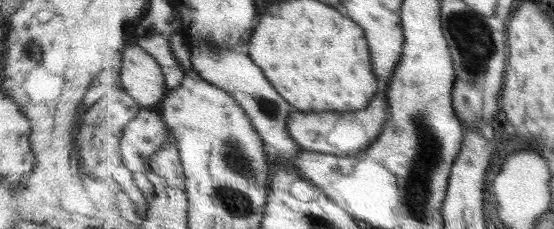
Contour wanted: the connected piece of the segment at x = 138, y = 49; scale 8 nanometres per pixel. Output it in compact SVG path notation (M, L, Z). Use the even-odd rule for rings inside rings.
M133 31L130 43L127 45L127 48L125 48L125 60L122 63L120 76L122 78L122 87L127 90L132 97L135 97L143 108L153 106L153 104L165 100L170 91L163 67L161 67L161 64L153 55L141 47L138 40L134 38Z

